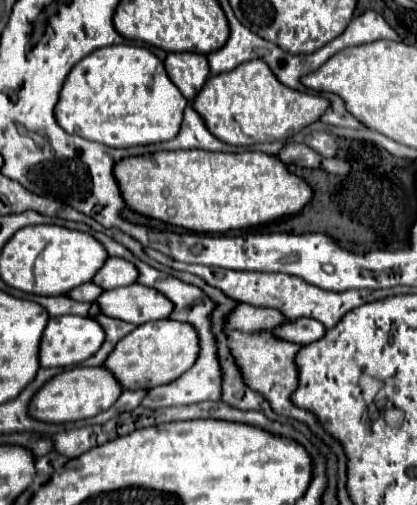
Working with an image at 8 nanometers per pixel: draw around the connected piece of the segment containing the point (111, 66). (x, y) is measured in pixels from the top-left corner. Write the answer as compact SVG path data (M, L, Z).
M118 44L94 50L70 70L60 90L60 98L56 102L54 112L56 112L56 122L68 134L76 134L92 142L96 140L112 148L130 148L130 146L144 146L144 144L172 140L180 130L182 112L186 104L188 100L168 78L164 64L148 48L134 44Z

